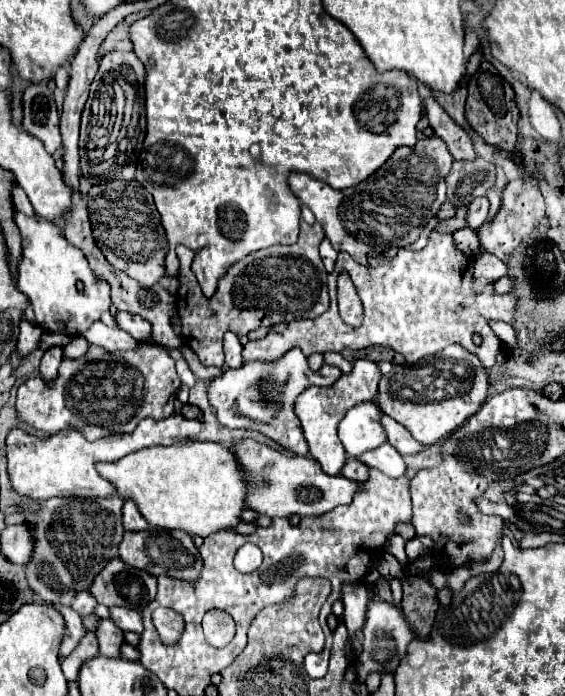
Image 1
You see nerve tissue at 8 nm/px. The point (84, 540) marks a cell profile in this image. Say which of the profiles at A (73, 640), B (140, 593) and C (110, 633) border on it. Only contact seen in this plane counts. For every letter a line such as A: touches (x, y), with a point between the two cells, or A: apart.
A: touches (61, 603)
B: touches (101, 570)
C: apart

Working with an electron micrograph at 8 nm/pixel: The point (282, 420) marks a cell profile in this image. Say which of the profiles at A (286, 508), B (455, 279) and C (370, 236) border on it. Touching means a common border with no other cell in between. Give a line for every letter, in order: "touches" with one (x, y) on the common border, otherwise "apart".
A: touches (298, 454)
B: touches (279, 356)
C: apart

